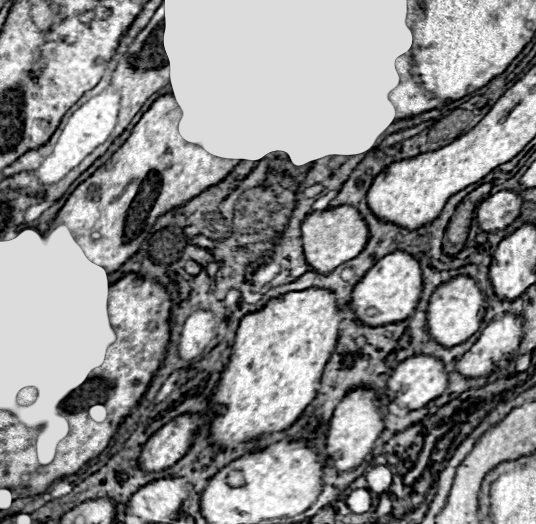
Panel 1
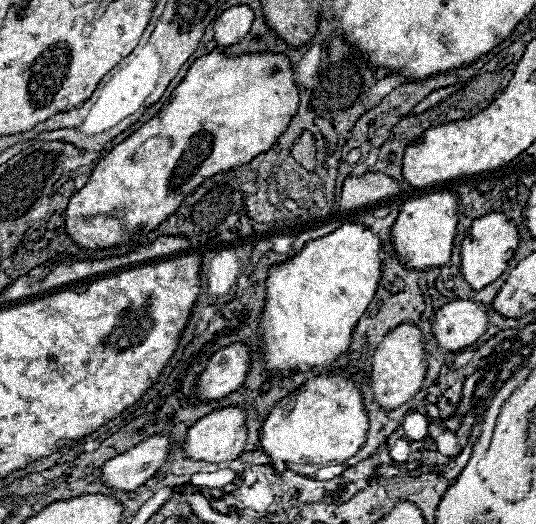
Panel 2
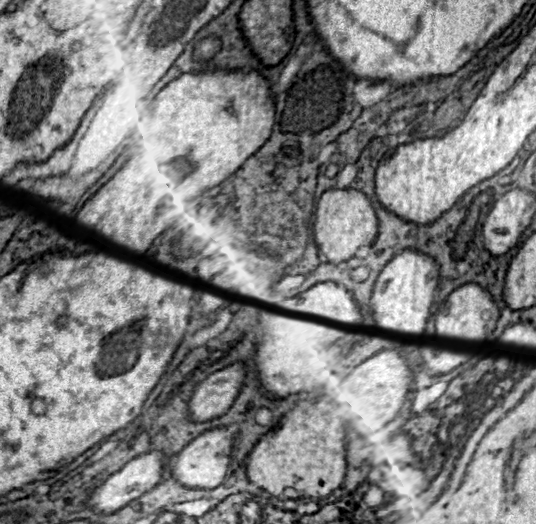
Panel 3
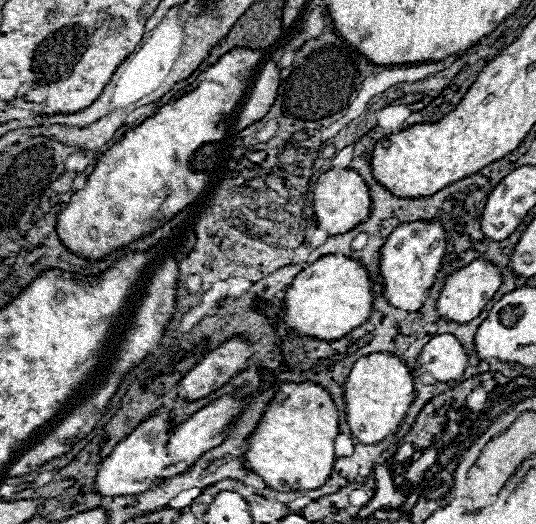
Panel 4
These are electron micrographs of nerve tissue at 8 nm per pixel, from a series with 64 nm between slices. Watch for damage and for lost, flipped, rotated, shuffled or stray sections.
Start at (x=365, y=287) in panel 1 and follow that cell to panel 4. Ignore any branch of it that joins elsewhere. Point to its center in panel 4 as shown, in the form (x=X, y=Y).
(x=411, y=260)

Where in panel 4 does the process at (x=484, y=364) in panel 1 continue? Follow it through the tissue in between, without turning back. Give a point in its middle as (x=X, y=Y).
(x=525, y=344)

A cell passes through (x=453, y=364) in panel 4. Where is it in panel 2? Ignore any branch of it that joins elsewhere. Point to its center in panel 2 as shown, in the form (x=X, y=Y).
(x=458, y=325)

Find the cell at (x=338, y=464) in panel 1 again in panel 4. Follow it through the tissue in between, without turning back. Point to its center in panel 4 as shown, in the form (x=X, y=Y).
(x=381, y=387)

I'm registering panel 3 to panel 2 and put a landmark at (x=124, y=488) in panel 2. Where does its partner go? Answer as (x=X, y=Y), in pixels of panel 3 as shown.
(x=99, y=518)

